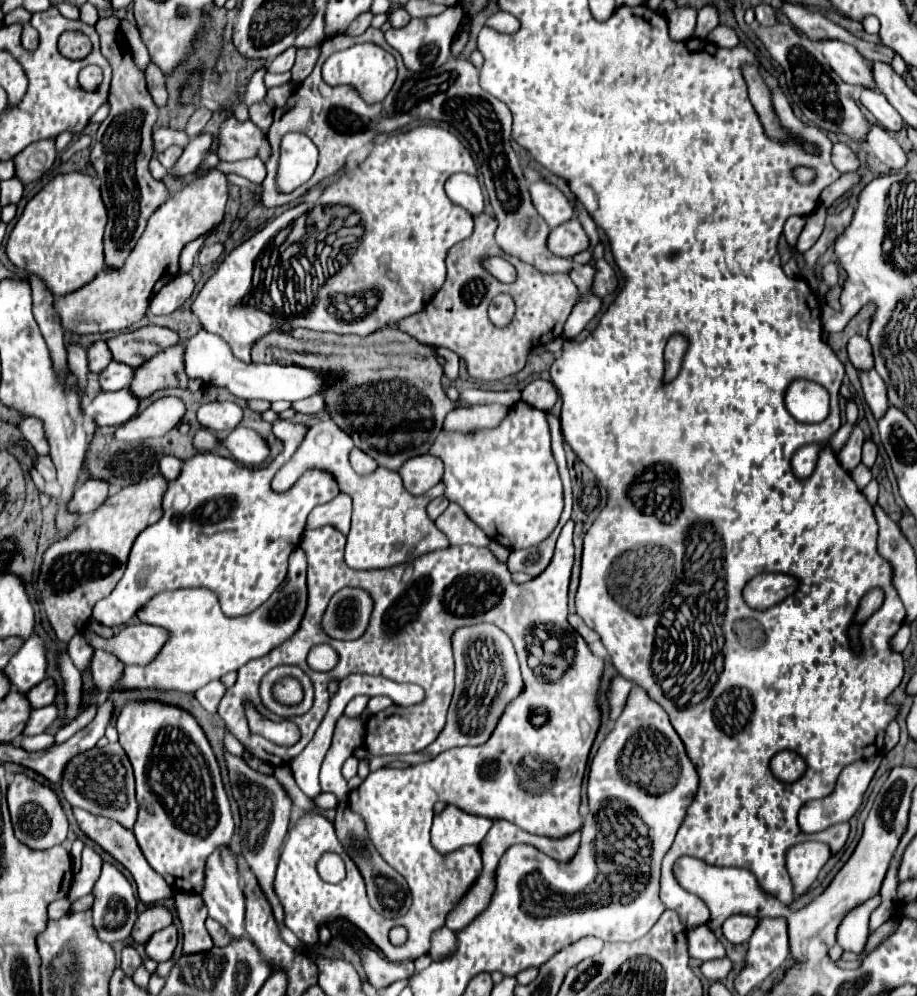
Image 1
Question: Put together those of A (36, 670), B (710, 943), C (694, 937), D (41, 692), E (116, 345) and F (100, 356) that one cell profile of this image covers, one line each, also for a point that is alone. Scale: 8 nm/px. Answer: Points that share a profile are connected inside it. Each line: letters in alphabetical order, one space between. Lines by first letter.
A
B C
D
E
F

